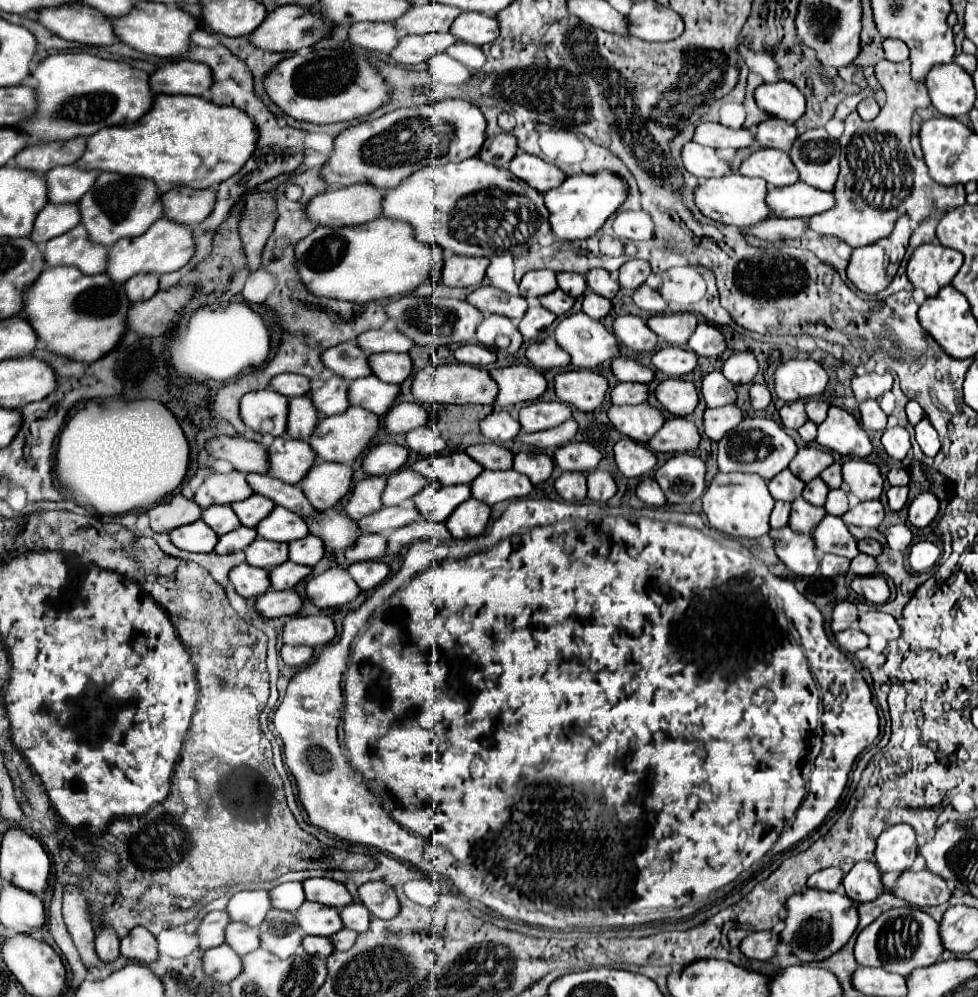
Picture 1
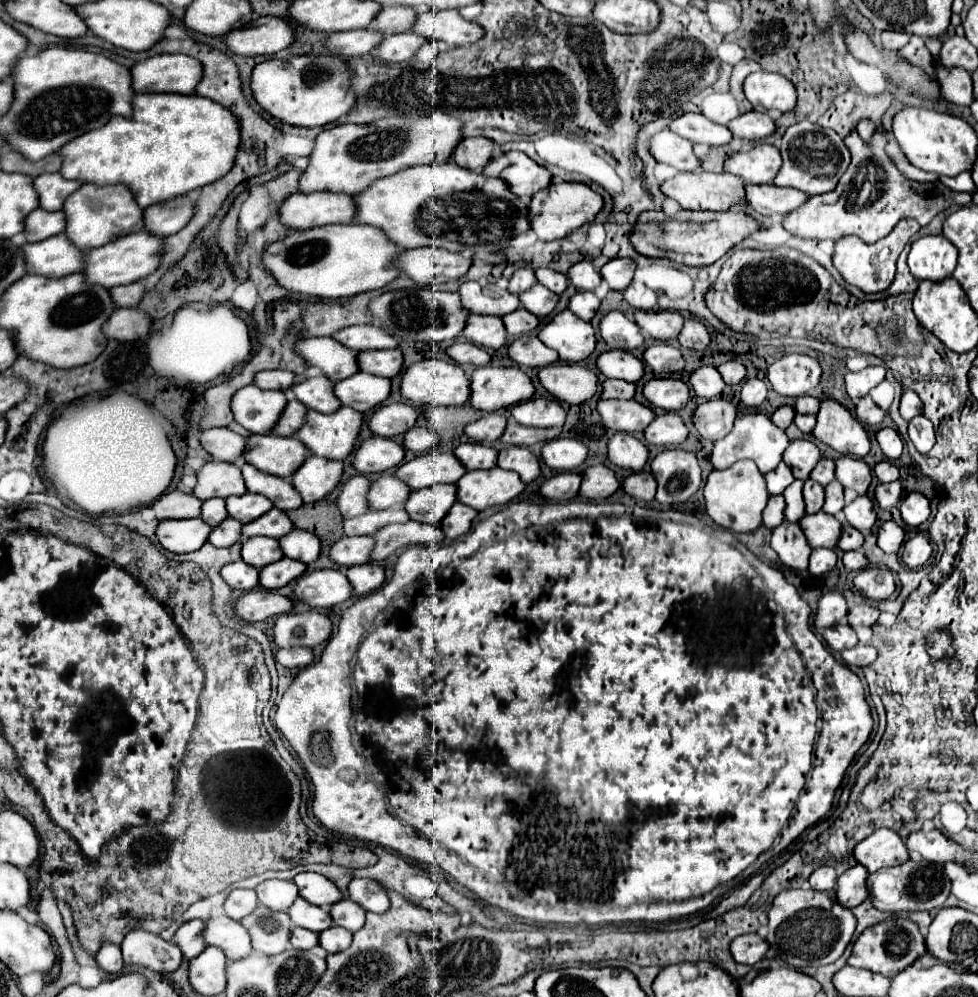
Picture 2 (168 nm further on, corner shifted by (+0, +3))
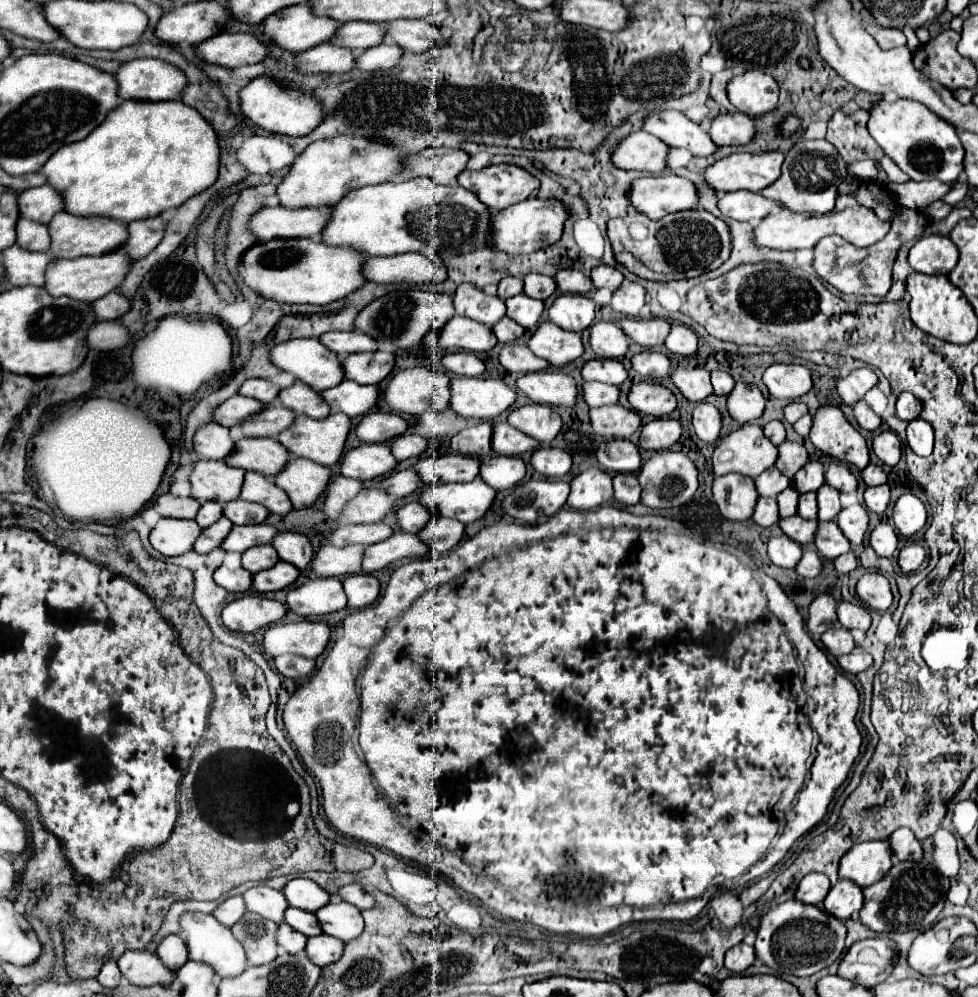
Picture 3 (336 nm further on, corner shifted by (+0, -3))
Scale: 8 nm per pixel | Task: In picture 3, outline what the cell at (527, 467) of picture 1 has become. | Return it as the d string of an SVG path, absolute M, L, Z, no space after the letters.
M493 455L481 461L479 477L483 477L485 483L491 483L491 487L505 491L517 487L525 479L525 471L525 463L519 457Z

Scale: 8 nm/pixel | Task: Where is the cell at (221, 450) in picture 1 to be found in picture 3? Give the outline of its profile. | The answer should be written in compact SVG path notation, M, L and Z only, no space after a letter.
M209 423L195 433L193 447L201 459L225 459L227 453L233 451L235 443L229 437L229 429L221 427L219 423Z

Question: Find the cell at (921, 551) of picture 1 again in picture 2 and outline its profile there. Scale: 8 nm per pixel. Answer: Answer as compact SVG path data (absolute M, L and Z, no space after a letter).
M915 535L909 541L905 541L901 561L903 561L903 565L915 569L915 567L923 565L929 559L929 555L931 555L929 539L925 535Z

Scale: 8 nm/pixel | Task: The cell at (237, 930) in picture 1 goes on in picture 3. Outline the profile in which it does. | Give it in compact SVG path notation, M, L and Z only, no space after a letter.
M205 913L181 915L181 933L179 935L187 941L189 959L209 963L219 977L231 977L231 975L239 975L241 971L245 971L247 957L245 957L241 943L237 943L231 929L225 927L223 923L219 923L213 915L205 915Z

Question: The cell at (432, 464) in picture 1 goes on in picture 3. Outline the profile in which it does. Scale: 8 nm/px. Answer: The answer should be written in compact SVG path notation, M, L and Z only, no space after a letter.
M405 469L399 473L393 473L391 477L387 477L381 487L395 495L395 497L407 497L411 493L415 493L419 487L423 487L423 479L419 477L419 473L415 469Z

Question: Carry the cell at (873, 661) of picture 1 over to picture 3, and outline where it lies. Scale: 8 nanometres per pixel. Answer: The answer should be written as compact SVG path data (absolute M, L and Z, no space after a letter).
M857 649L857 651L849 653L849 655L841 655L837 661L839 661L839 665L841 665L841 669L845 673L851 673L851 671L861 673L861 671L865 671L865 669L869 669L873 665L873 657L869 653L865 653L865 651L861 651L861 649Z

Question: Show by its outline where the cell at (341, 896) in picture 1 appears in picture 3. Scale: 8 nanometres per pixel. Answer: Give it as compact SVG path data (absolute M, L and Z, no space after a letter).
M291 879L285 885L283 895L287 897L291 907L311 913L315 913L317 909L329 903L327 891L323 891L323 887L317 887L317 883L311 883L311 879Z

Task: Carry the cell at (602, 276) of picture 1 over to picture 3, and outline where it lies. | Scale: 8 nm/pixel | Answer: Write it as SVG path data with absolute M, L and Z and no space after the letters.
M561 269L555 275L557 281L557 289L559 293L577 293L577 295L587 295L593 287L591 279L579 271L579 269Z

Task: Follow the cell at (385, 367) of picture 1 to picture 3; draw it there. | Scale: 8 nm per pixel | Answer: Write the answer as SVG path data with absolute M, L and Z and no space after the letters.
M385 351L353 353L343 361L345 377L361 385L381 383L393 371L393 365L395 365L395 355Z

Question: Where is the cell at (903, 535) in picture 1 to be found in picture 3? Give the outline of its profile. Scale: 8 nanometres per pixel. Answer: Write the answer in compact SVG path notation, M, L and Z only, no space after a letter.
M881 523L879 527L875 527L871 531L869 539L871 539L871 547L875 549L875 553L879 557L891 557L895 553L895 549L897 549L897 543L899 543L895 529L891 525L887 525L887 523Z

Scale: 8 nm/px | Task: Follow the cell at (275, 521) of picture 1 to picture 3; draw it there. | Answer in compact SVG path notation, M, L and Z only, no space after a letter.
M267 523L233 527L233 529L231 529L231 535L227 535L227 539L223 541L221 549L243 553L243 551L247 551L249 547L271 543L271 539L273 539L277 533L279 533L279 531L277 531L273 525L267 525Z

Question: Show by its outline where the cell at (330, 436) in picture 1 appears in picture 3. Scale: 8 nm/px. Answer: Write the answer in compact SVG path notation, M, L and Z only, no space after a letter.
M335 413L329 415L327 419L311 419L307 415L299 415L295 419L295 423L277 435L277 441L293 455L293 457L307 457L319 465L335 465L341 457L343 457L343 447L345 447L345 439L351 431L351 419L343 413Z

